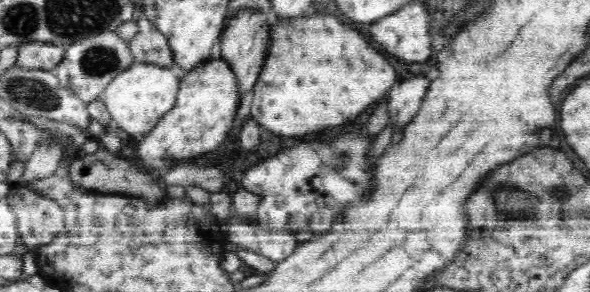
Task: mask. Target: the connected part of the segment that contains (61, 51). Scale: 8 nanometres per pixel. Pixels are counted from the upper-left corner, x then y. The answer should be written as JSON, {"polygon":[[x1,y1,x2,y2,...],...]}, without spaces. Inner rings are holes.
{"polygon":[[41,41,25,42,18,47,16,65,21,69,55,70,63,61,66,51,65,45]]}

